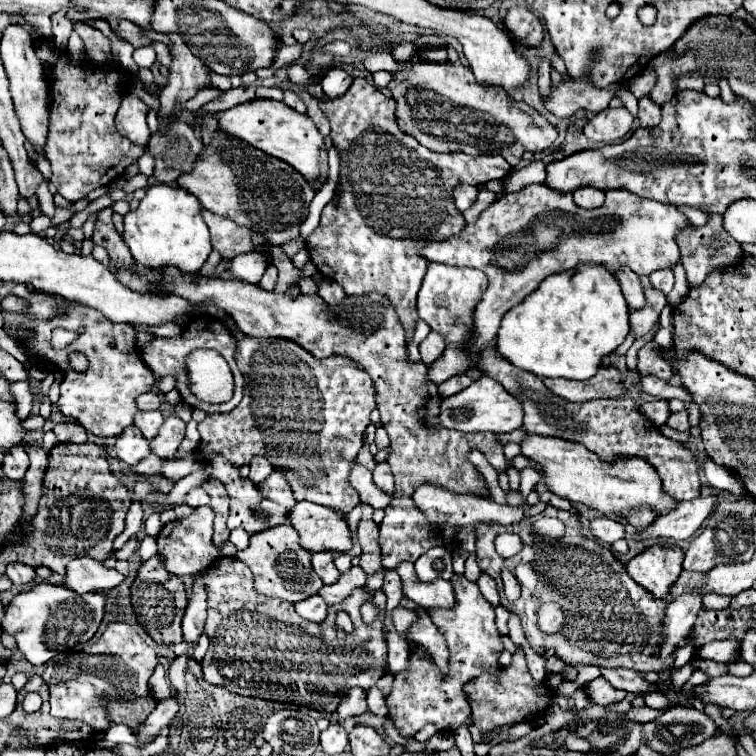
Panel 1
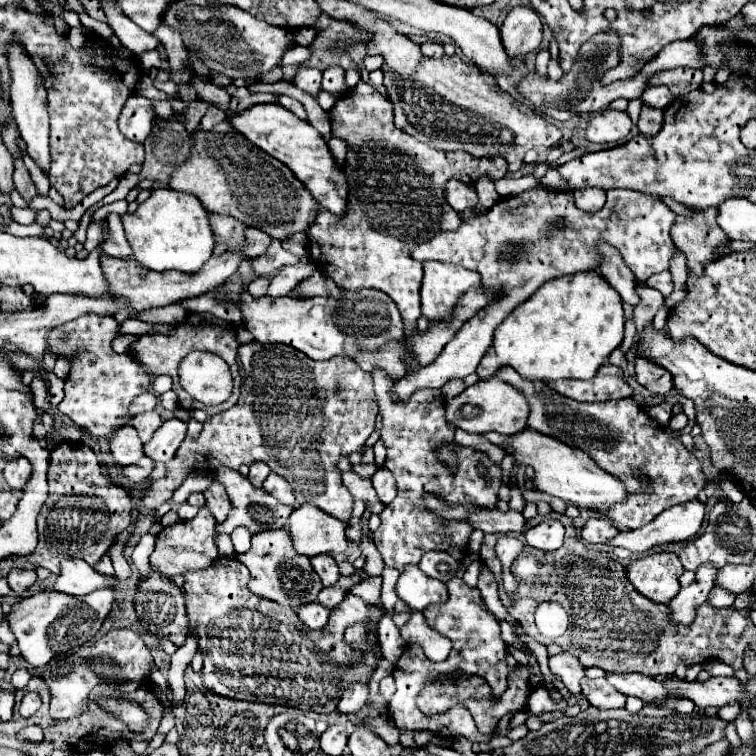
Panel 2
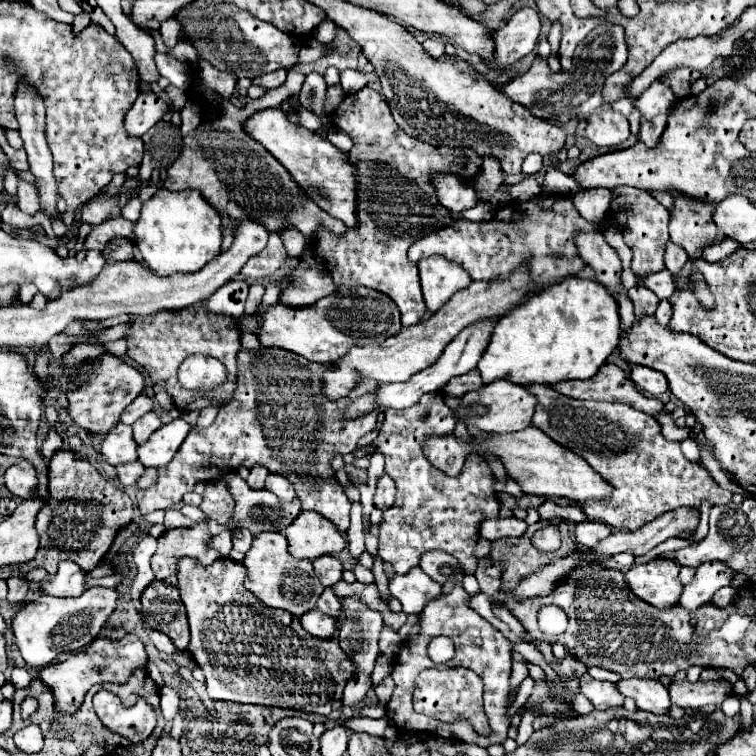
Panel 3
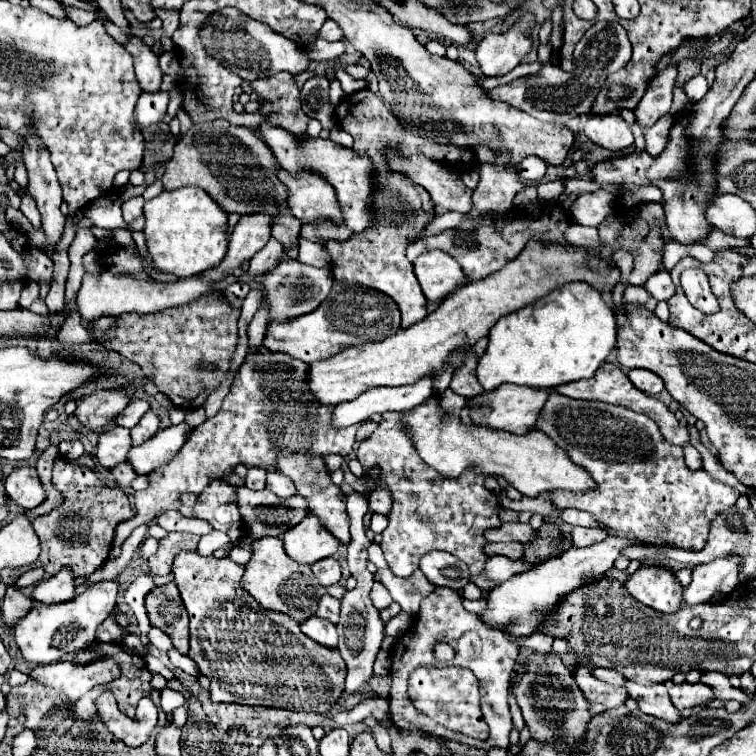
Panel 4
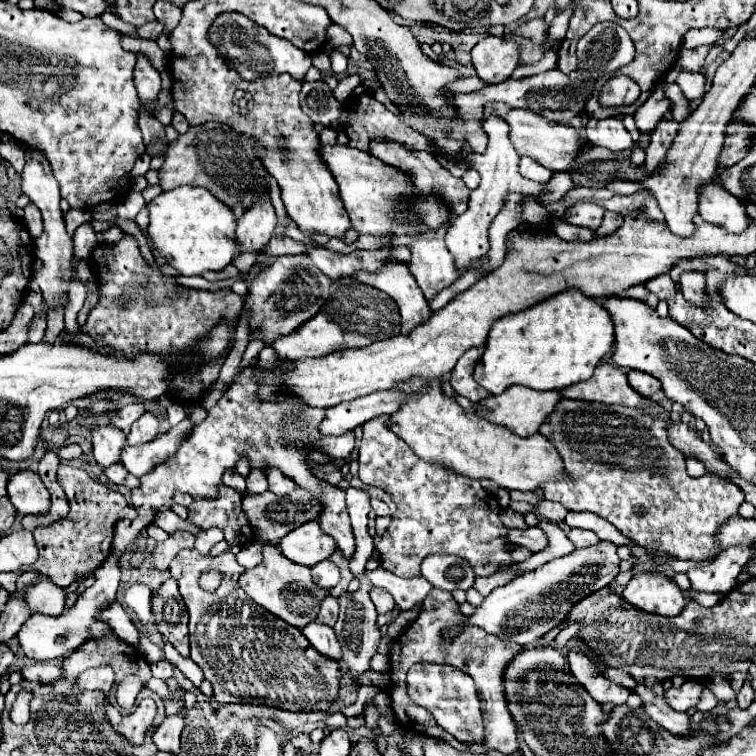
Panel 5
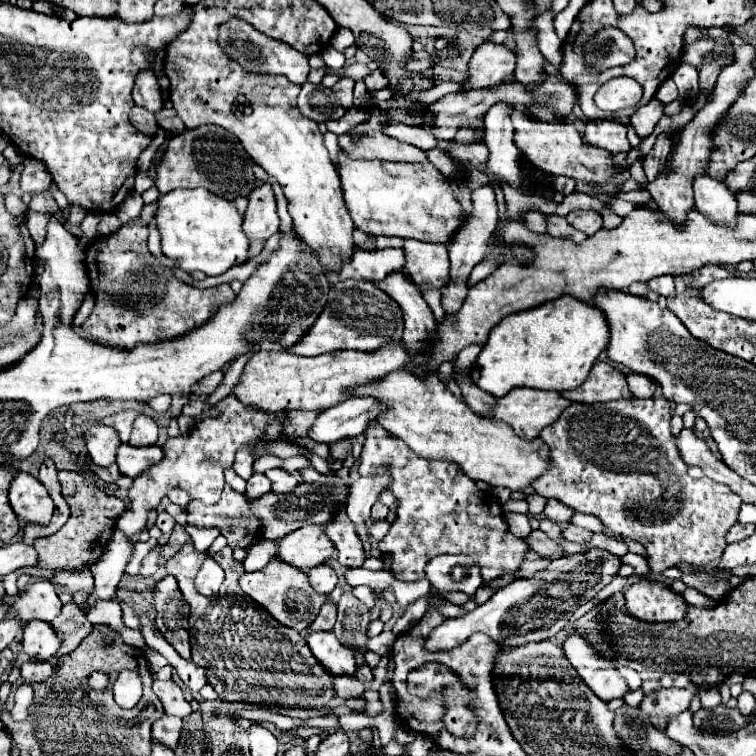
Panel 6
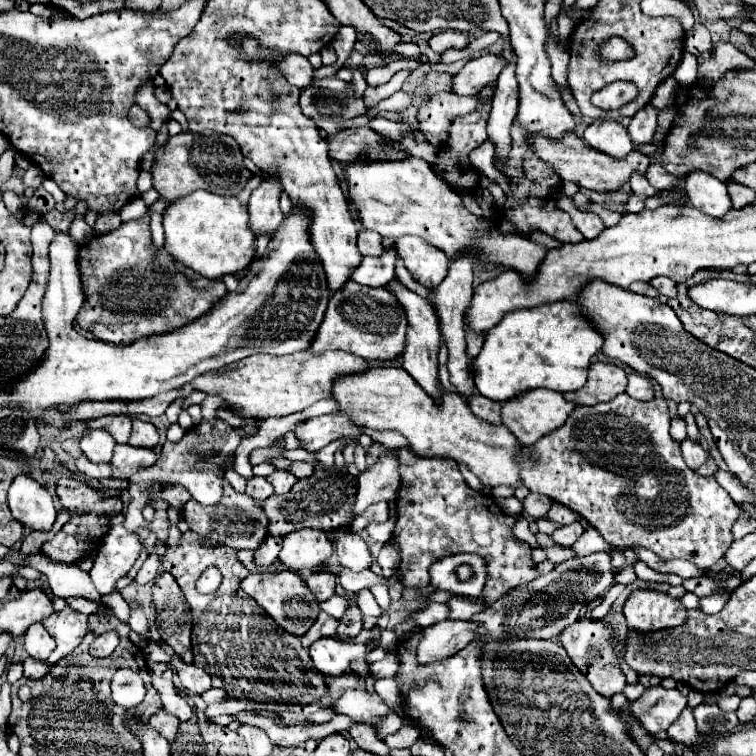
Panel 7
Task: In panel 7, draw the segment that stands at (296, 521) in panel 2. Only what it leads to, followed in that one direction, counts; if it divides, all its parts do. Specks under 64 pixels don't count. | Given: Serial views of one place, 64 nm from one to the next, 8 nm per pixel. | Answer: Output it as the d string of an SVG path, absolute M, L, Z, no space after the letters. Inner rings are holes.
M298 530L284 536L278 560L288 568L314 568L332 556L334 548L322 530Z

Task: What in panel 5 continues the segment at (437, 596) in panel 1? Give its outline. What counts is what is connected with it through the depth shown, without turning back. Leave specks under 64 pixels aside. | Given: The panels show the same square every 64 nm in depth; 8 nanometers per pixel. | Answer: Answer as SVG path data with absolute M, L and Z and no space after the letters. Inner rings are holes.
M376 568L374 572L366 572L366 578L372 582L372 586L388 590L394 596L400 610L414 608L432 590L432 584L424 576L416 576L416 578L406 580L406 578L394 576L392 572L388 572L384 568Z

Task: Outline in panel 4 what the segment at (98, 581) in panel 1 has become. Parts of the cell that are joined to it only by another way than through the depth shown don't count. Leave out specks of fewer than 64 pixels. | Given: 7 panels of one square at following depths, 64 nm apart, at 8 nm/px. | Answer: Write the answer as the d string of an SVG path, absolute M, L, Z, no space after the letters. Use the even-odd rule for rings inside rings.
M60 570L56 576L42 580L32 590L30 598L42 604L56 604L56 602L68 602L74 596L74 578L70 570Z

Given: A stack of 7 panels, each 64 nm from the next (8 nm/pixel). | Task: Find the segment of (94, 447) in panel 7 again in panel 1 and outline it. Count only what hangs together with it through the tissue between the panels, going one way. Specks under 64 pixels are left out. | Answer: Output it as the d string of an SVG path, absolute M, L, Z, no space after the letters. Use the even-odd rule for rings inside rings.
M128 426L124 430L124 434L120 434L116 438L114 450L116 450L116 458L124 460L128 466L138 464L142 458L146 458L150 454L150 442L140 434L140 430L136 426Z

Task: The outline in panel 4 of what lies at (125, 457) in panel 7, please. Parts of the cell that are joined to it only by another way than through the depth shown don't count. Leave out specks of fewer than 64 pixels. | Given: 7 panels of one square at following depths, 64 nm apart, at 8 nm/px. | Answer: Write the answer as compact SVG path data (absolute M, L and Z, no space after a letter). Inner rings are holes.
M186 422L164 428L142 446L134 446L128 452L126 462L132 466L136 474L150 474L154 468L168 464L176 456L176 452L188 438L188 432L190 426Z

